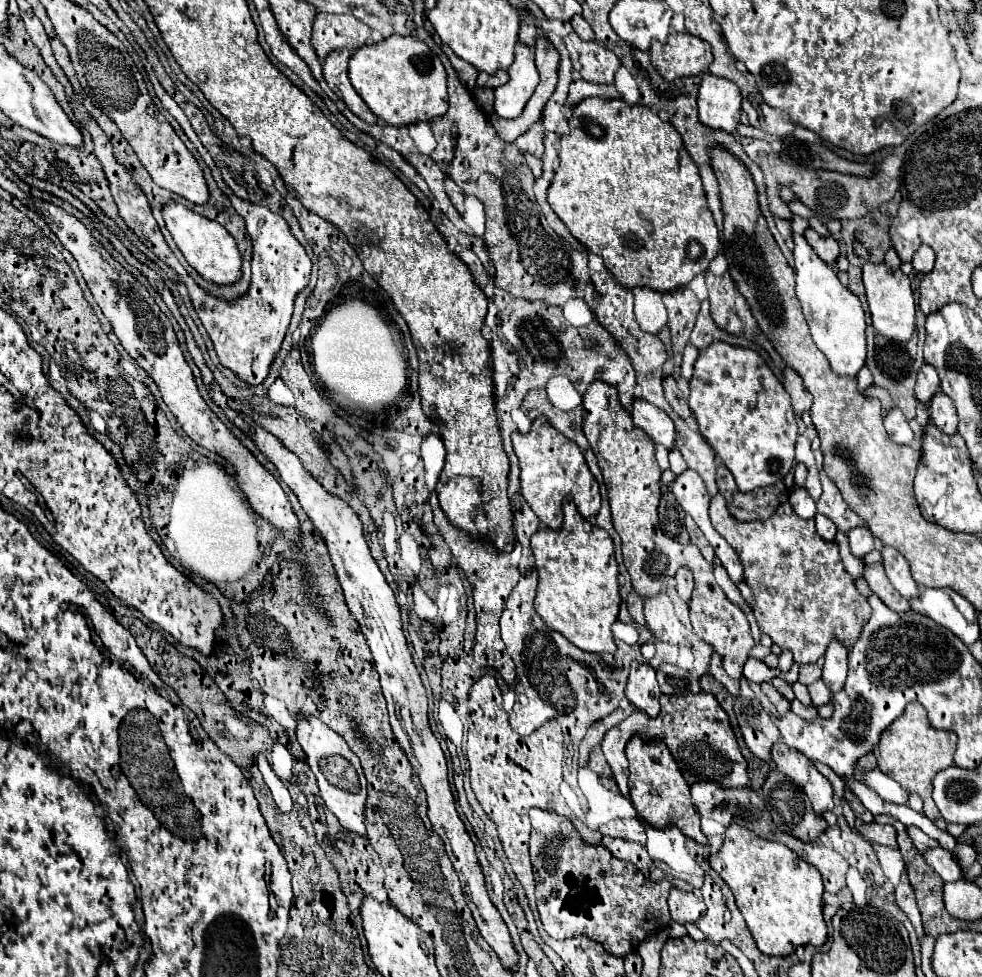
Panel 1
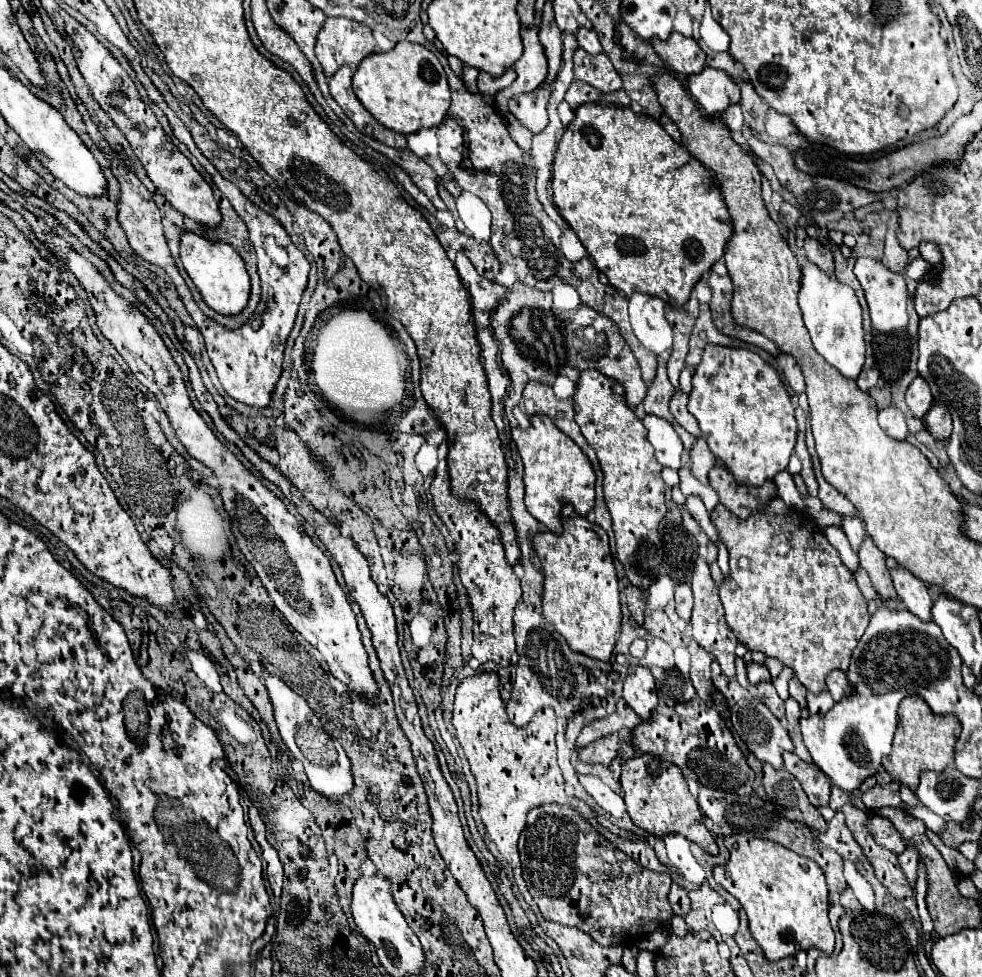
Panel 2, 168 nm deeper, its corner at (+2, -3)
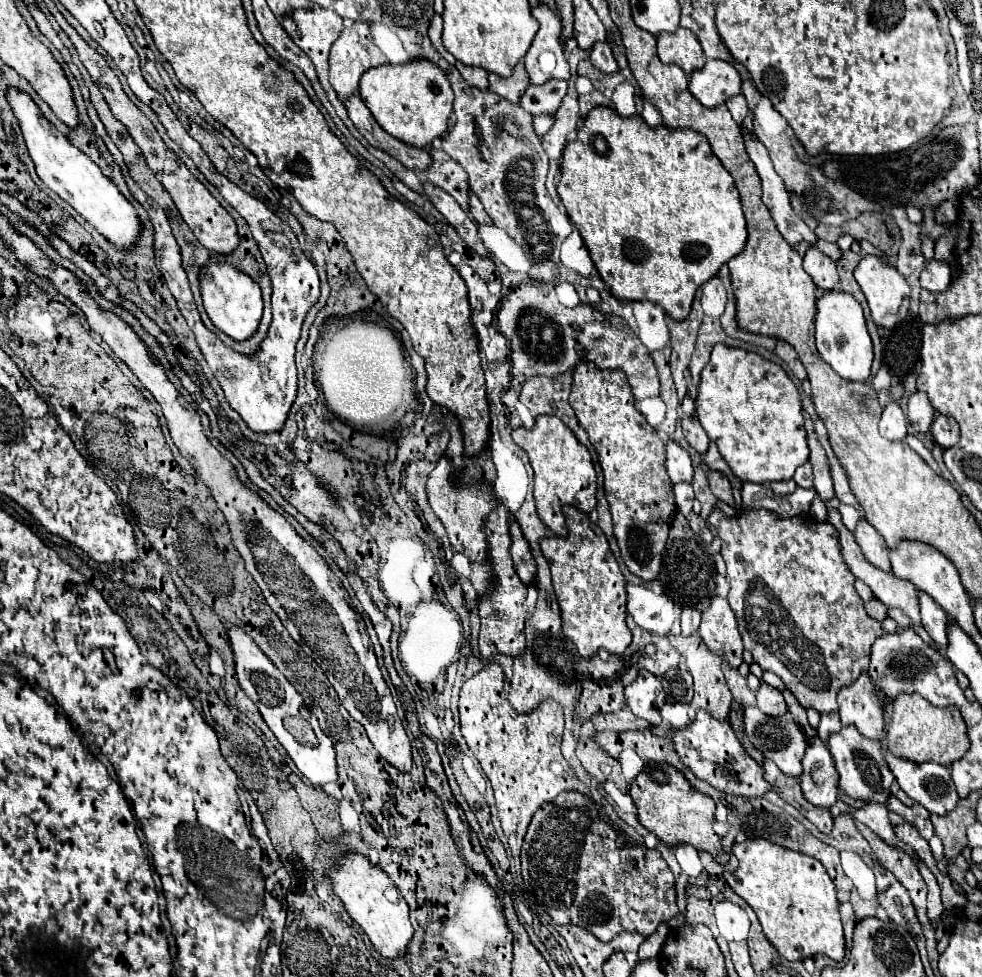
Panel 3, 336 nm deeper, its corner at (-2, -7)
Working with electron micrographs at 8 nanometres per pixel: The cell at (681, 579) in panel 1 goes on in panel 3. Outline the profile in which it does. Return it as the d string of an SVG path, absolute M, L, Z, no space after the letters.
M685 607L681 613L681 635L693 635L699 629L701 613L695 607Z

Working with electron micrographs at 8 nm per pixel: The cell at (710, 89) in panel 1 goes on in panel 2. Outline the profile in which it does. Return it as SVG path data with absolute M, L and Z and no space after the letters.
M711 67L687 77L687 89L709 117L723 115L729 105L739 103L741 99L739 87L731 81L731 77L725 71Z

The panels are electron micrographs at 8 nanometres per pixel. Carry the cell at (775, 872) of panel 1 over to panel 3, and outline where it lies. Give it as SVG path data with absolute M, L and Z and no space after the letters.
M765 839L735 843L733 855L739 859L739 867L733 875L725 875L725 881L753 907L763 925L763 933L785 959L799 961L819 953L833 961L845 957L845 937L835 885L817 859Z

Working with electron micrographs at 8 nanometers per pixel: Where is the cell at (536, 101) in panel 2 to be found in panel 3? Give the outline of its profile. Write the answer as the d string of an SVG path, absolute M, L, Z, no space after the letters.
M549 79L543 85L529 85L529 89L521 97L519 105L531 115L555 113L561 105L561 99L565 97L565 93L567 93L567 81Z

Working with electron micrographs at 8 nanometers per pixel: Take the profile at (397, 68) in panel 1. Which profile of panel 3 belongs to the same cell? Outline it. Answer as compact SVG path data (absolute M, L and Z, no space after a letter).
M411 61L407 65L381 65L375 69L369 69L359 83L359 95L367 109L373 113L375 121L395 139L413 145L413 147L429 147L433 139L441 137L449 129L449 115L453 111L453 91L451 85L445 77L445 73L437 67L431 65L429 61Z

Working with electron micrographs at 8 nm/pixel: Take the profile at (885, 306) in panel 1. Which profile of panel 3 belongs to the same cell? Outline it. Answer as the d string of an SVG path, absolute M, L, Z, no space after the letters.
M865 255L861 259L861 263L855 267L855 279L857 283L861 285L865 297L867 297L867 303L869 303L869 309L871 309L871 317L873 321L879 325L879 327L887 327L887 329L893 329L895 325L899 325L905 317L907 317L907 311L909 311L909 285L905 281L905 277L893 267L889 265L887 261L883 261L881 257L875 257L875 255Z

